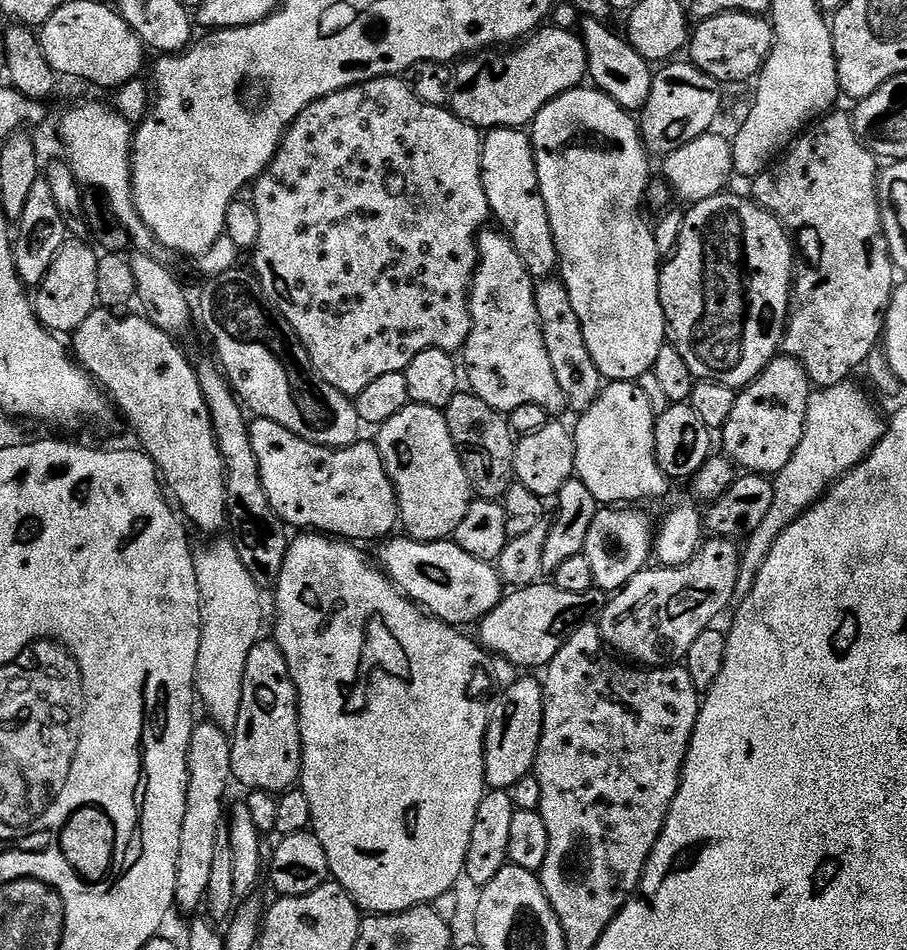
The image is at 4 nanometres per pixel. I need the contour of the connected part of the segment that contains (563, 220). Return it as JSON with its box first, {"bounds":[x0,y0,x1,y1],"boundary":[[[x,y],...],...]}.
{"bounds":[530,86,666,382],"boundary":[[[581,86],[572,88],[566,94],[554,98],[546,106],[542,106],[540,113],[533,118],[530,125],[530,135],[532,138],[532,149],[536,159],[536,169],[538,170],[538,182],[540,183],[540,193],[546,202],[546,214],[550,218],[552,227],[552,237],[556,243],[556,249],[560,255],[558,265],[559,275],[565,290],[570,294],[574,314],[578,314],[582,334],[586,338],[586,346],[598,366],[601,377],[605,381],[631,380],[636,382],[640,376],[652,371],[654,362],[658,358],[658,350],[666,344],[666,325],[664,322],[664,311],[660,301],[660,269],[662,267],[662,257],[655,246],[655,234],[653,225],[644,221],[644,216],[640,213],[640,207],[646,204],[646,193],[650,188],[648,180],[648,160],[649,153],[644,146],[644,139],[640,137],[640,125],[637,117],[633,113],[627,112],[614,98],[610,98],[606,93],[600,91],[595,86]]]}

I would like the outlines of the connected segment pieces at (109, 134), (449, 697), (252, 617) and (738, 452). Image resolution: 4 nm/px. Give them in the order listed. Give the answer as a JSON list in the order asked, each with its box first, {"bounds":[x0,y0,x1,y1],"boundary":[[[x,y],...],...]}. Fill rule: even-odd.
[{"bounds":[60,104,177,268],"boundary":[[[84,104],[68,112],[60,120],[60,140],[64,143],[63,155],[72,165],[72,173],[81,185],[96,188],[106,194],[118,222],[128,231],[137,253],[149,256],[154,262],[172,268],[177,253],[164,247],[154,233],[140,221],[136,203],[132,197],[132,137],[133,125],[121,116],[115,107],[104,104]]]},{"bounds":[276,534,496,914],"boundary":[[[300,534],[289,543],[282,574],[278,578],[276,595],[276,645],[290,666],[290,678],[294,678],[296,703],[300,709],[300,741],[302,762],[299,787],[310,802],[311,831],[315,832],[322,850],[326,850],[326,862],[331,879],[341,884],[350,894],[357,908],[368,914],[404,912],[407,908],[431,905],[439,896],[446,897],[453,891],[455,882],[464,875],[466,850],[470,846],[470,833],[474,830],[474,818],[482,802],[484,782],[484,735],[488,729],[489,705],[484,705],[480,692],[488,692],[496,680],[492,669],[493,657],[475,639],[463,636],[459,627],[437,620],[420,605],[409,600],[396,583],[375,563],[371,564],[357,545],[333,538],[328,534]]]},{"bounds":[195,540,264,733],"boundary":[[[216,540],[209,548],[204,548],[195,553],[196,577],[198,578],[198,590],[200,591],[200,645],[198,646],[198,662],[196,663],[196,694],[202,708],[209,712],[211,723],[220,727],[221,731],[231,733],[236,729],[238,722],[238,710],[242,710],[242,678],[246,674],[246,658],[250,658],[250,650],[256,645],[257,640],[261,639],[262,632],[260,627],[264,624],[264,612],[260,609],[260,596],[262,590],[254,582],[254,578],[250,578],[250,573],[246,570],[246,566],[242,566],[242,562],[238,558],[238,550],[234,547],[233,541]]]},{"bounds":[722,355,813,477],"boundary":[[[777,355],[757,380],[737,391],[734,408],[730,410],[722,429],[723,455],[745,473],[775,477],[782,466],[794,458],[794,450],[798,450],[798,442],[802,442],[808,398],[813,391],[813,385],[800,362],[790,356]]]}]

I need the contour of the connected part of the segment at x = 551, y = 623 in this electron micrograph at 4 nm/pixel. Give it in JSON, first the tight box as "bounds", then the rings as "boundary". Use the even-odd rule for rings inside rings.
{"bounds":[478,582,606,670],"boundary":[[[537,582],[525,588],[509,591],[490,614],[478,622],[478,640],[489,653],[497,657],[505,656],[512,664],[524,668],[520,670],[547,669],[548,664],[562,650],[562,646],[580,624],[589,623],[599,617],[606,603],[605,593],[599,590],[582,594],[566,594],[558,590],[555,583]],[[497,652],[497,653],[496,653]]]}

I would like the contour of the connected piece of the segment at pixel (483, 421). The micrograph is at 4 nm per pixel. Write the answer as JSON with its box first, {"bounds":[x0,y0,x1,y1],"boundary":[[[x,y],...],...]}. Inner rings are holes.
{"bounds":[444,390,516,500],"boundary":[[[468,390],[457,391],[444,409],[444,413],[473,493],[486,500],[503,497],[515,477],[513,462],[516,438],[507,417],[494,411],[475,393]]]}

